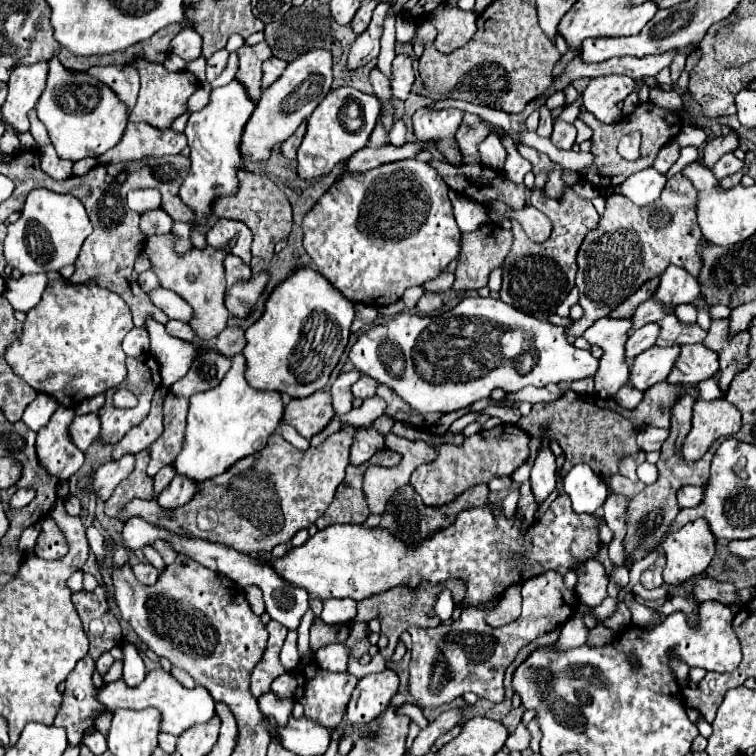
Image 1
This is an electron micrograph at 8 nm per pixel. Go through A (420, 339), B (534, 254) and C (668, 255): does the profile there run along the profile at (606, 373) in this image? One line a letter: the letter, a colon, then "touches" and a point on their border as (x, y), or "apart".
A: touches (598, 368)
B: apart
C: touches (593, 323)

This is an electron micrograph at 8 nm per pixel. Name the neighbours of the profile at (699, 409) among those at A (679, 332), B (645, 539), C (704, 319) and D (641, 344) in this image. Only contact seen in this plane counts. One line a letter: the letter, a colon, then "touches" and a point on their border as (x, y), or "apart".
A: apart
B: touches (687, 434)
C: apart
D: apart

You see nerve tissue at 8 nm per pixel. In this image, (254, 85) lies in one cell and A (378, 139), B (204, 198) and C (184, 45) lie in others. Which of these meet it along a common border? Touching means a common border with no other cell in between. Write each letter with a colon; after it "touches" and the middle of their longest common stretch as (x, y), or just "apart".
A: apart
B: touches (246, 88)
C: apart

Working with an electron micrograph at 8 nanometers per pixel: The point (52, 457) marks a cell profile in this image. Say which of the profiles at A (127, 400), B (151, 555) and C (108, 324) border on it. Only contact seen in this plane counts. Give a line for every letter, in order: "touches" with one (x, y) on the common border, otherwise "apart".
A: apart
B: apart
C: touches (66, 405)

